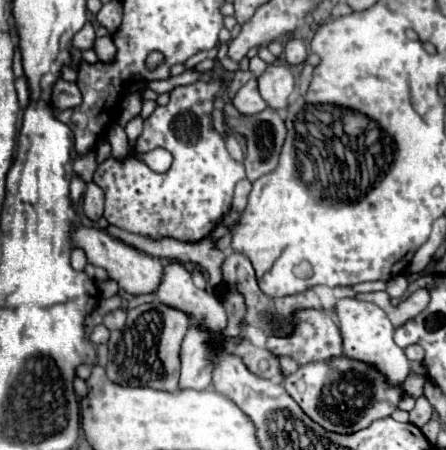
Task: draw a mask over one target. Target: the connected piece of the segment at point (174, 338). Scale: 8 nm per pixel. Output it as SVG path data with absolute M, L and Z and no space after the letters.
M160 301L144 303L128 311L128 327L122 329L122 337L114 337L114 331L108 341L108 365L106 373L114 383L120 385L136 385L136 387L152 387L152 389L162 389L162 391L176 391L178 389L178 379L180 379L180 345L182 339L190 327L192 319L188 313L172 309Z

